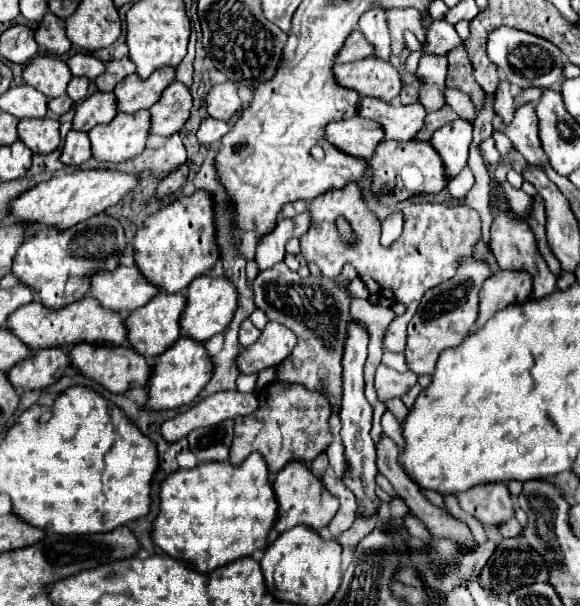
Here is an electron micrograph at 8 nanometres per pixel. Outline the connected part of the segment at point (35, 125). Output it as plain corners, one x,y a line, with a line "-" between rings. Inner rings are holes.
53,115
41,119
21,119
19,139
33,153
51,153
59,147
59,121

